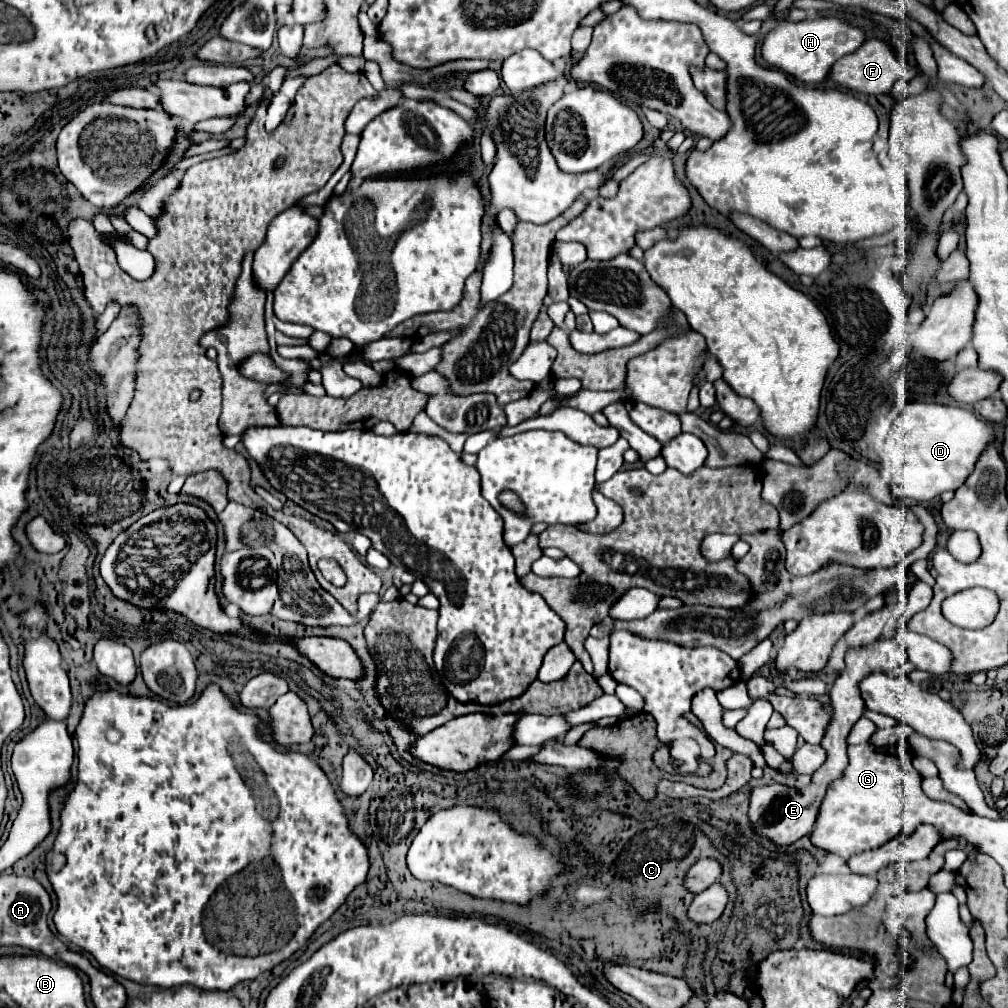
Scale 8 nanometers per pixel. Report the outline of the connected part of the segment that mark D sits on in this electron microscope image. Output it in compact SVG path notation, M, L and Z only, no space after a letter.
M908 403L896 419L882 449L876 449L878 461L894 469L892 493L896 497L932 501L944 491L956 491L968 475L982 451L994 441L994 429L974 411L938 403Z

